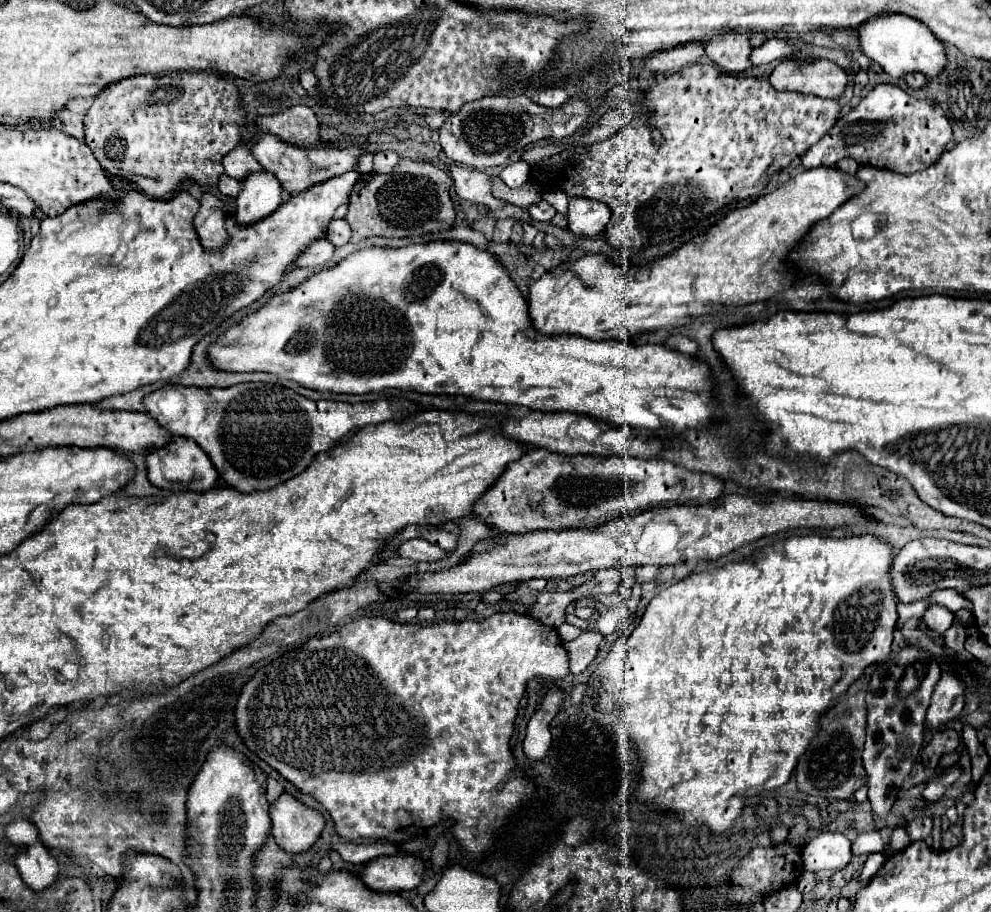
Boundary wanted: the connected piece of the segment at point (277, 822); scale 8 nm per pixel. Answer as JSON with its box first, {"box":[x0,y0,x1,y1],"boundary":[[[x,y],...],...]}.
{"box":[270,791,324,853],"boundary":[[[286,791],[270,805],[270,821],[276,843],[288,853],[310,849],[324,829],[322,813],[306,807]]]}

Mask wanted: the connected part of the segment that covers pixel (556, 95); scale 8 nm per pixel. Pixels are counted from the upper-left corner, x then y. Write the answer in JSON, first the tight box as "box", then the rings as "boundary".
{"box":[538,87,568,107],"boundary":[[[550,87],[550,89],[544,89],[540,95],[538,95],[538,103],[544,105],[544,107],[558,107],[562,105],[564,101],[568,99],[568,93],[560,87]]]}

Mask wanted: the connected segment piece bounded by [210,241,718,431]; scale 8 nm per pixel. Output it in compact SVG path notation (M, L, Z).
M436 241L428 245L408 245L402 249L380 249L380 247L366 247L354 255L348 255L342 259L336 267L324 269L310 277L308 281L300 283L296 289L286 291L284 295L274 295L268 299L268 303L256 311L254 315L248 315L238 325L230 327L224 335L210 345L210 361L218 369L226 371L264 371L272 373L280 379L296 381L298 385L306 389L316 391L332 391L332 393L370 393L370 391L382 391L382 389L406 389L406 391L418 391L418 393L430 393L430 395L466 395L480 401L498 401L508 405L526 405L536 411L570 411L570 413L582 413L596 417L600 421L608 423L624 423L630 427L644 427L644 429L672 429L682 431L686 427L698 427L706 425L712 415L718 409L716 399L712 399L712 383L710 383L710 371L708 367L692 359L688 355L682 355L678 351L666 349L664 345L628 345L622 341L590 341L586 337L578 335L542 335L534 329L528 303L514 285L514 281L508 277L508 271L496 261L496 257L490 251L482 251L478 247L470 247L466 243L454 243L454 241Z

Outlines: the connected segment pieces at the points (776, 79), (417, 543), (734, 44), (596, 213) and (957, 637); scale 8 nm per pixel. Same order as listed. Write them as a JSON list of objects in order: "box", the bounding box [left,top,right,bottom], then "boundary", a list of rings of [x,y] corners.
[{"box":[770,57,846,97],"boundary":[[[814,57],[810,63],[794,61],[788,59],[786,63],[778,63],[776,69],[770,75],[770,83],[778,91],[800,91],[800,93],[810,93],[810,95],[820,95],[820,97],[840,97],[846,87],[846,71],[838,67],[834,61]]]},{"box":[396,539,446,561],"boundary":[[[410,539],[402,545],[398,545],[396,553],[400,557],[408,557],[408,559],[414,559],[414,561],[436,561],[436,559],[446,555],[444,549],[440,549],[436,545],[430,545],[424,539]]]},{"box":[702,31,750,73],"boundary":[[[726,31],[726,33],[716,33],[712,35],[708,41],[702,43],[706,57],[730,71],[730,73],[738,73],[738,71],[746,71],[750,65],[748,55],[750,55],[750,43],[748,43],[748,35],[746,33],[738,33],[738,31]]]},{"box":[568,197,610,235],"boundary":[[[572,197],[568,207],[568,229],[576,235],[598,235],[610,221],[610,207],[586,197]]]},{"box":[944,621,966,653],"boundary":[[[954,621],[950,631],[946,631],[944,635],[944,647],[948,647],[952,653],[960,653],[964,651],[964,643],[966,643],[966,629],[962,629],[958,621]]]}]

